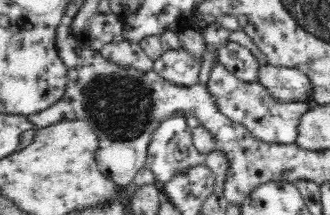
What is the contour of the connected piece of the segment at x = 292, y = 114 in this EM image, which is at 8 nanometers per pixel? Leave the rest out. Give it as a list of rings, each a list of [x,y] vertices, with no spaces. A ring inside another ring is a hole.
[[[219,62],[212,68],[206,85],[220,113],[230,121],[243,125],[254,138],[270,144],[294,144],[300,136],[304,116],[314,105],[311,101],[280,102],[263,84],[242,82]]]

